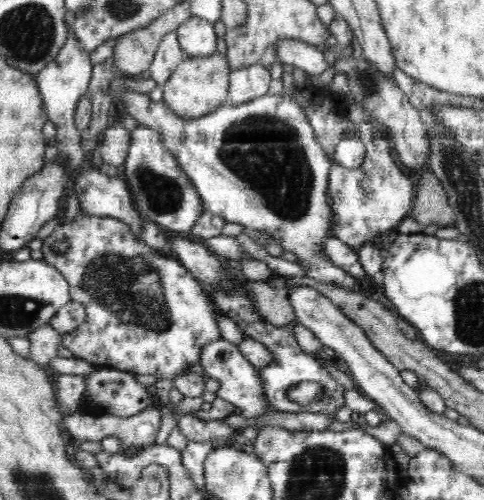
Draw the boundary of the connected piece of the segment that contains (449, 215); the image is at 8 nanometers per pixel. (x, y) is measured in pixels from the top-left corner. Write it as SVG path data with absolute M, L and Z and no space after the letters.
M429 167L417 175L421 175L421 178L417 185L414 207L408 216L424 227L432 223L439 227L454 227L455 213L449 206L441 181Z

